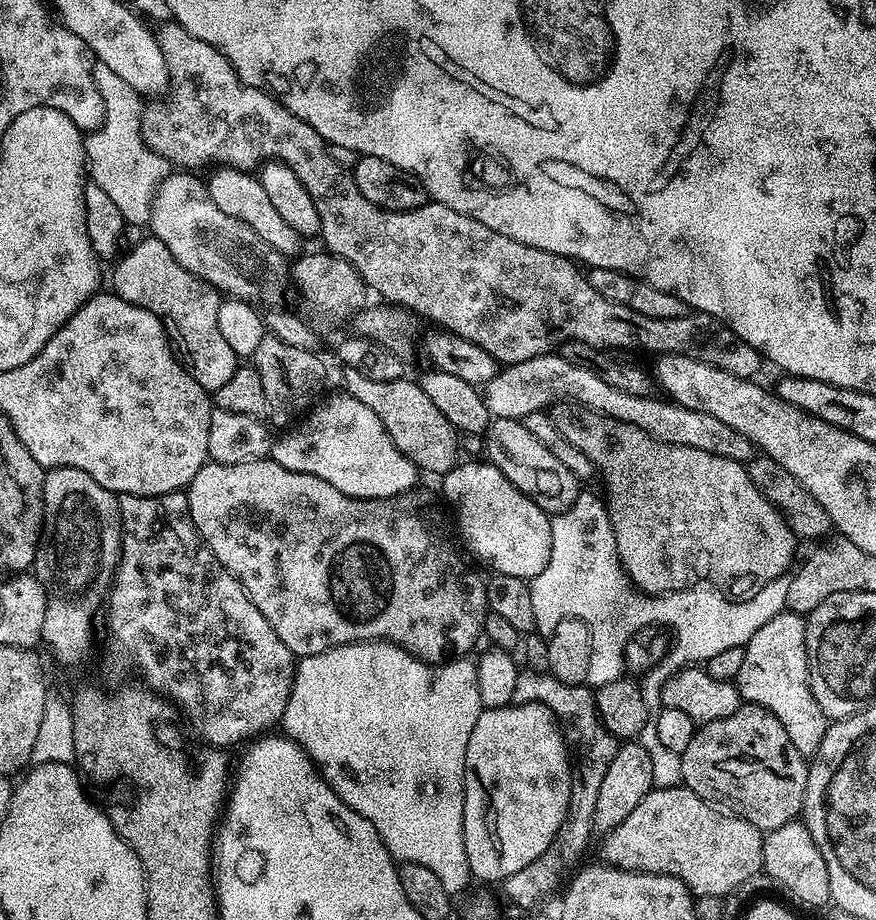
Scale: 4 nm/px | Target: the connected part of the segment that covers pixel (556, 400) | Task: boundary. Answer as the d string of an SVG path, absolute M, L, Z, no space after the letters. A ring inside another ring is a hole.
M559 354L530 358L526 362L501 367L500 373L482 386L482 395L486 410L497 420L523 421L526 414L543 412L551 409L554 404L583 404L584 407L610 418L630 422L667 444L694 446L696 450L706 450L710 454L741 462L751 460L754 455L751 441L738 434L738 430L726 426L726 422L714 418L714 414L690 410L667 398L656 400L655 395L635 396L626 394L626 390L614 390L614 386L602 382L598 374L562 358Z

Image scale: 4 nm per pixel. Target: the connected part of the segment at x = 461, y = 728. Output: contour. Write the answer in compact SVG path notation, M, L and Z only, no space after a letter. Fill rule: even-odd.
M366 640L359 644L343 644L322 654L299 657L294 686L290 690L290 702L286 702L282 728L288 739L294 741L311 758L321 776L334 790L334 794L338 794L338 798L342 798L342 802L346 802L350 810L362 814L362 818L366 818L366 822L370 822L374 830L378 830L393 860L426 866L441 880L442 886L446 886L448 892L459 894L474 880L464 845L464 767L466 742L470 742L470 733L474 731L474 722L478 722L481 711L476 665L471 659L457 658L433 666L409 656L408 651L399 648L397 644L389 644L382 640Z

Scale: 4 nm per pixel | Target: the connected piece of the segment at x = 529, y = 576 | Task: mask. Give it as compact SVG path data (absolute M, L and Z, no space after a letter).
M487 459L457 462L449 472L443 473L444 496L448 499L447 507L456 511L456 524L460 527L460 536L464 539L463 547L473 552L486 567L492 568L496 574L510 574L514 578L531 581L542 570L546 570L546 562L550 562L550 546L552 545L552 522L549 513L541 510L498 466Z

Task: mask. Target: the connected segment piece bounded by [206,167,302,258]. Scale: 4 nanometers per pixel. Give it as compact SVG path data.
M217 167L213 172L216 173L210 178L207 177L206 183L210 198L214 206L218 206L218 210L230 214L230 218L238 218L238 222L246 222L246 226L250 226L250 230L254 230L254 234L258 234L258 238L266 242L268 249L278 250L278 254L282 254L285 258L295 258L301 255L302 238L298 230L292 229L278 215L278 209L270 203L266 190L262 190L262 182L259 178L252 172L240 172L236 168Z

